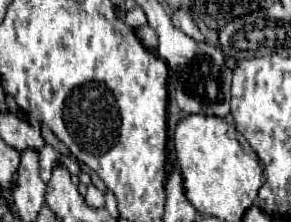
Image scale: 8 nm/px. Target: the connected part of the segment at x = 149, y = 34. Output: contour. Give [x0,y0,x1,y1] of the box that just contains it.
[136,24,158,52]

